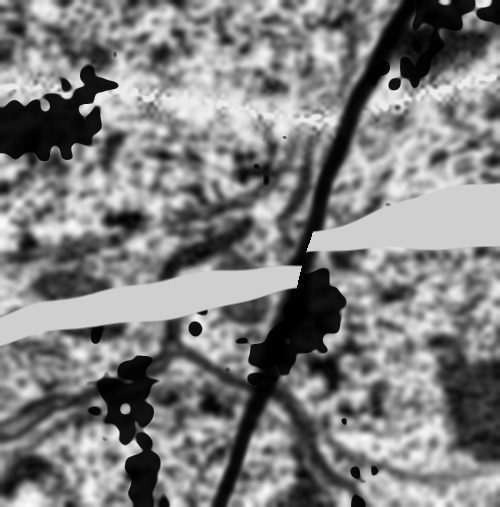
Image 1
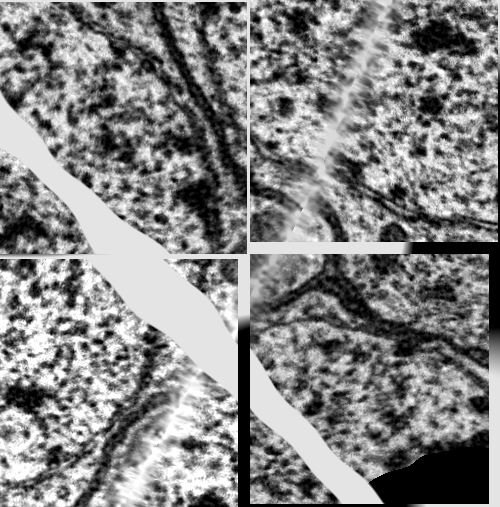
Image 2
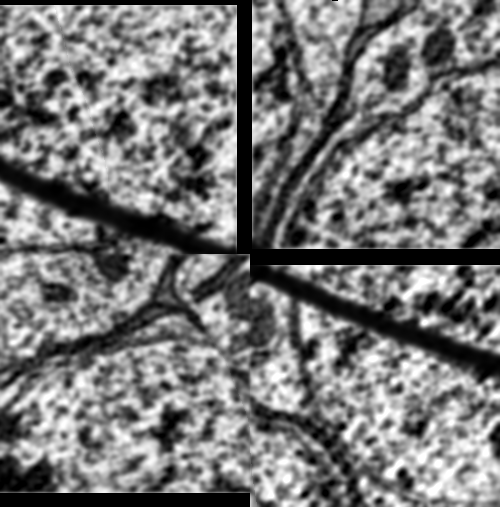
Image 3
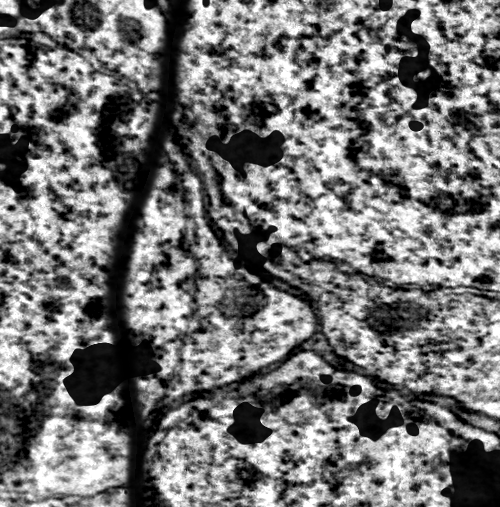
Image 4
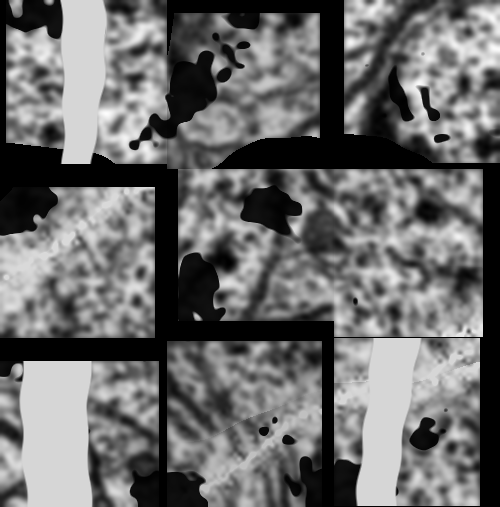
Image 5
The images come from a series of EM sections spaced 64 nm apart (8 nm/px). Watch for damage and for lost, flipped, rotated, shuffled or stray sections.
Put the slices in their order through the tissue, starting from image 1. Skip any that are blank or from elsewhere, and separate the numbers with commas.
1, 4, 5, 3, 2

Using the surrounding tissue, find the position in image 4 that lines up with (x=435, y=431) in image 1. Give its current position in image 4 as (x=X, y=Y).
(x=54, y=452)

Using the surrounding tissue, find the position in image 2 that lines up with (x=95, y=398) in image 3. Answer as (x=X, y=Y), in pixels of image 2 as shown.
(x=394, y=380)

